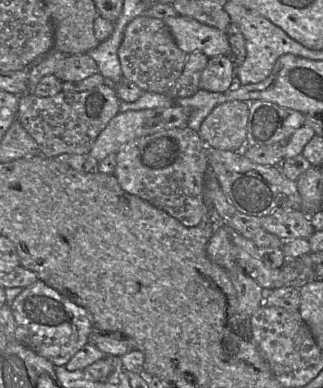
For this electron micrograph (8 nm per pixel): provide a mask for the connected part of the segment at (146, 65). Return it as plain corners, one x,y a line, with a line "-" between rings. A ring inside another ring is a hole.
137,16
128,23
118,48
118,58
123,78
134,83
147,93
166,94
182,74
187,56
188,54
178,48
169,28
164,22
161,19
148,16

